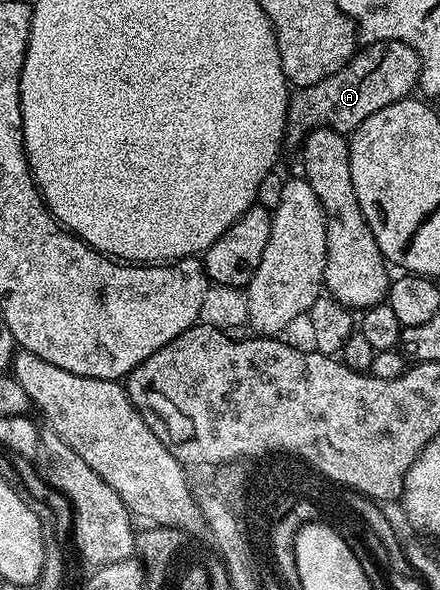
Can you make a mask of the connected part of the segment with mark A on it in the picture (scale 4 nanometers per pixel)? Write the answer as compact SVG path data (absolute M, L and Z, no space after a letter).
M387 40L381 45L378 57L370 64L370 56L363 50L355 51L351 60L324 82L316 82L316 86L295 91L290 102L290 111L286 114L286 140L301 145L307 134L314 128L331 128L343 134L352 134L364 122L364 118L372 118L376 110L384 110L384 106L392 106L392 102L400 102L411 95L410 91L418 88L418 75L422 69L422 63L418 60L416 50L399 40Z

